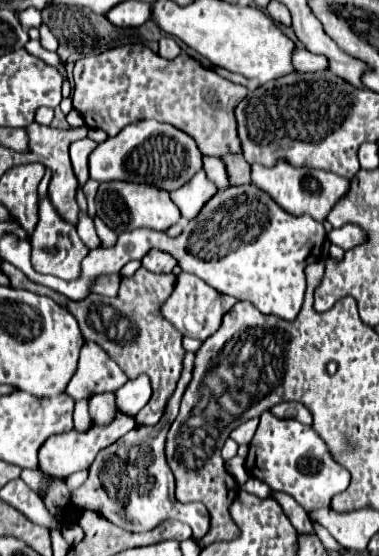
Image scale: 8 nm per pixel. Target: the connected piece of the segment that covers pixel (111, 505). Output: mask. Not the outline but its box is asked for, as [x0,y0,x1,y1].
[71,353,209,532]

